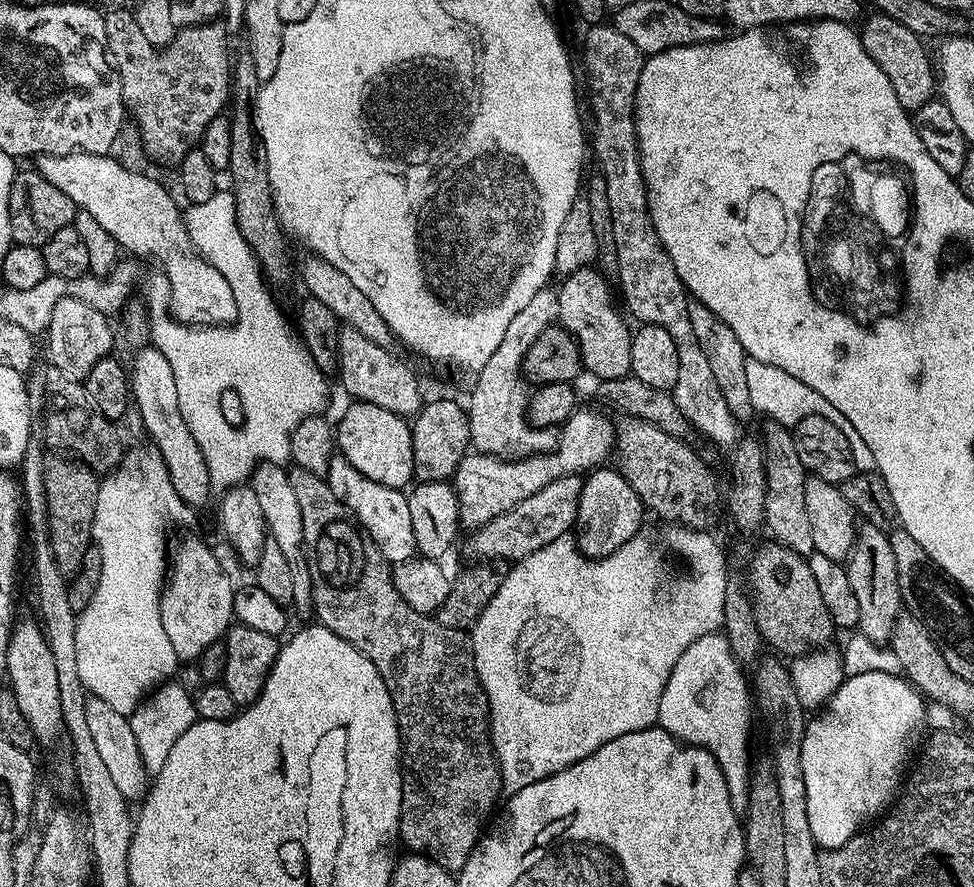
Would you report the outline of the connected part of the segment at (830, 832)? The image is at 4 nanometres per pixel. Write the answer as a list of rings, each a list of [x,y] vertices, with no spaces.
[[[881,672],[858,674],[857,676],[849,676],[845,679],[840,689],[832,695],[820,714],[821,716],[817,720],[809,719],[807,721],[800,757],[802,758],[802,774],[806,778],[806,814],[810,818],[810,830],[814,830],[814,838],[821,849],[831,850],[842,847],[851,836],[861,831],[862,826],[869,823],[868,816],[874,815],[876,808],[883,806],[884,800],[890,799],[889,801],[891,801],[894,794],[901,791],[902,781],[905,779],[906,769],[909,767],[908,751],[912,748],[912,739],[915,738],[916,731],[922,726],[925,727],[926,724],[926,700],[925,697],[921,696],[918,689],[903,675],[882,674]]]

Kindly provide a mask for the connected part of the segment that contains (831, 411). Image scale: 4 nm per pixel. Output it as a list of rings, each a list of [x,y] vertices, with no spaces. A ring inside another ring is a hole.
[[[749,358],[746,362],[746,387],[750,393],[753,409],[757,413],[766,414],[765,417],[771,420],[777,420],[786,429],[795,428],[796,424],[802,422],[802,418],[807,416],[821,416],[834,422],[834,426],[838,426],[838,430],[842,430],[846,442],[850,442],[850,450],[854,454],[857,472],[876,471],[874,454],[870,454],[866,442],[862,442],[862,434],[858,434],[858,430],[854,430],[854,426],[850,426],[848,419],[834,406],[830,406],[830,402],[826,402],[826,398],[822,398],[822,394],[818,394],[818,390],[812,390],[810,386],[806,386],[806,382],[800,382],[798,378],[794,378],[794,374],[786,374],[786,370],[778,370],[778,366],[769,366],[766,362],[758,362]]]

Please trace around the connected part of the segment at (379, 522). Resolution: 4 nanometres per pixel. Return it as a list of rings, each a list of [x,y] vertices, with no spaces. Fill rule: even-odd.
[[[333,454],[330,458],[326,479],[330,490],[334,490],[334,498],[348,507],[356,523],[376,543],[389,565],[401,564],[417,555],[408,497],[401,489],[370,482],[366,474],[358,474],[358,470],[354,470],[354,466],[350,466],[350,462],[346,462],[346,458],[339,454]]]

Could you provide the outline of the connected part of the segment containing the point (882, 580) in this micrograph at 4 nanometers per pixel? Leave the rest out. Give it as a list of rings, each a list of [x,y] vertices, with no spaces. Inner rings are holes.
[[[867,522],[861,523],[856,533],[856,545],[846,561],[850,586],[858,601],[858,631],[866,634],[866,638],[875,644],[882,645],[891,641],[894,622],[902,612],[898,570],[888,538],[889,533],[885,529]]]

